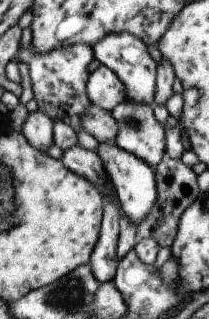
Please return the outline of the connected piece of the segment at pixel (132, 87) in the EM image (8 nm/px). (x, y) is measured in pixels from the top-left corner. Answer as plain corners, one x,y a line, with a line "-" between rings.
108,33
91,46
93,58
109,68
121,80
126,103
150,105
155,93
155,68
157,64
148,55
146,45
130,33

